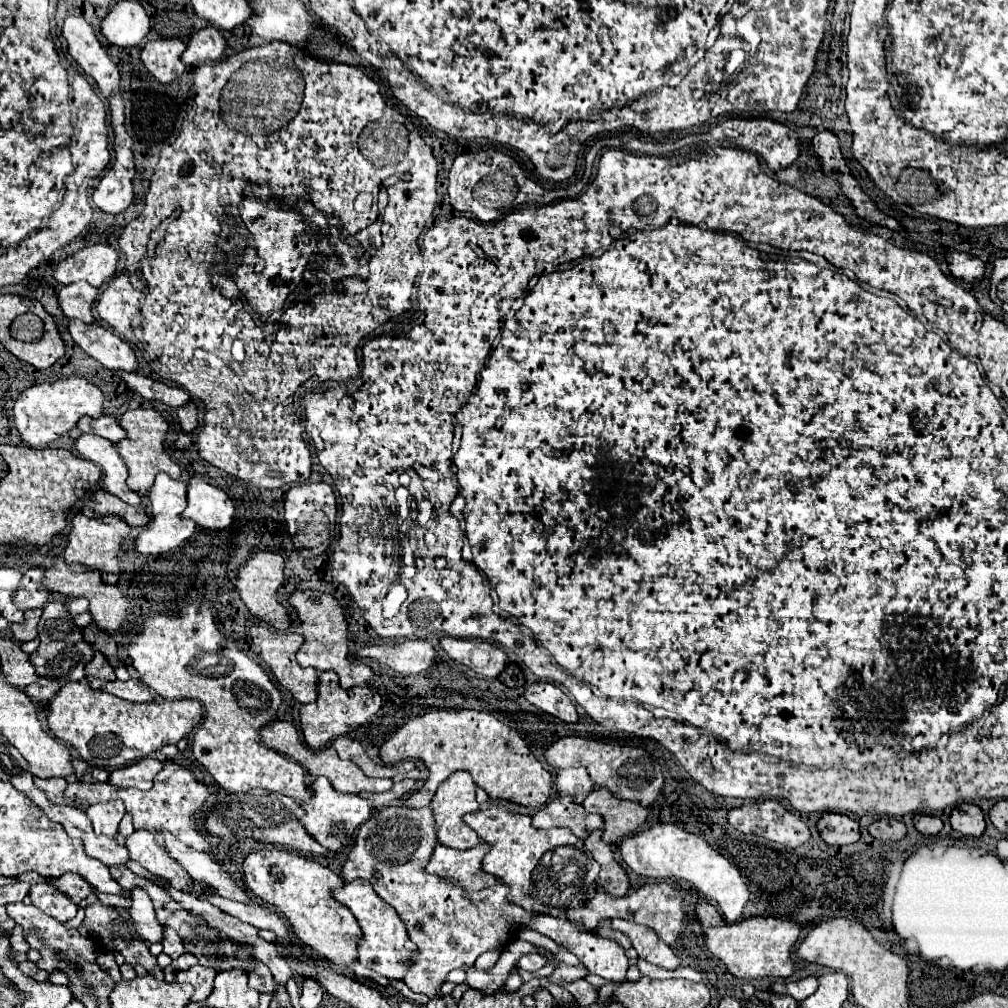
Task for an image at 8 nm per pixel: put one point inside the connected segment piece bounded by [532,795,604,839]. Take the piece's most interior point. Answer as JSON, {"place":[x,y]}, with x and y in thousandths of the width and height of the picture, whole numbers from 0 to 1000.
{"place":[558,805]}

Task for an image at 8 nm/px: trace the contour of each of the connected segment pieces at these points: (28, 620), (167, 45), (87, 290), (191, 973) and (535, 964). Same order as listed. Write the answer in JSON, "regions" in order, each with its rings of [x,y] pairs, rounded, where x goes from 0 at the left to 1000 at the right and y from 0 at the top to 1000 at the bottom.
{"regions":[[[[42,604],[27,605],[24,609],[25,615],[22,620],[14,618],[10,620],[10,626],[18,638],[30,636],[37,631],[37,620],[42,610]]],[[[157,39],[141,47],[141,63],[159,80],[169,82],[185,70],[181,63],[181,53],[185,51],[185,41],[179,39]]],[[[77,279],[73,283],[65,283],[58,291],[60,305],[67,316],[79,316],[83,320],[95,320],[91,314],[91,305],[95,299],[97,287],[85,283],[85,279]]],[[[192,957],[192,959],[185,961],[185,963],[179,963],[175,967],[175,973],[177,975],[188,975],[188,977],[192,977],[190,993],[200,993],[200,991],[204,991],[208,987],[208,981],[210,981],[214,965],[216,965],[214,961]]],[[[524,945],[522,949],[518,949],[518,951],[514,953],[514,959],[516,959],[516,961],[522,961],[522,963],[536,963],[542,955],[544,955],[544,951],[542,951],[540,947]]]]}

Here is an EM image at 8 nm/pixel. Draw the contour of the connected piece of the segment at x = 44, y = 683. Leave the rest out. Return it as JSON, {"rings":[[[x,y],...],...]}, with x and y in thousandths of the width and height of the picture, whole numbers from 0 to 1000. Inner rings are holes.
{"rings":[[[42,672],[36,678],[24,682],[24,686],[28,688],[28,691],[38,693],[38,695],[50,695],[58,688],[58,684],[60,684],[60,676],[48,674],[48,672]]]}

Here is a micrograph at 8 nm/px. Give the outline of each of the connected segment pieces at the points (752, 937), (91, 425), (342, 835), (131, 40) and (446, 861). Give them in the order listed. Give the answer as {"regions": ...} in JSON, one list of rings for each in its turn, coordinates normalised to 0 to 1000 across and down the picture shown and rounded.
{"regions":[[[[694,896],[690,900],[690,908],[698,920],[700,939],[708,949],[720,955],[724,965],[736,971],[750,971],[784,969],[790,963],[790,955],[786,953],[786,939],[796,924],[796,918],[792,914],[774,910],[744,910],[734,916],[722,916],[704,896]]],[[[101,412],[97,416],[91,414],[83,414],[81,418],[77,418],[77,426],[81,430],[93,430],[99,432],[111,439],[117,439],[119,436],[125,434],[125,428],[119,424],[119,420],[111,414],[111,412]]],[[[315,771],[310,777],[310,785],[312,785],[310,793],[306,797],[302,797],[304,807],[302,807],[302,811],[298,811],[304,824],[327,844],[335,844],[337,840],[343,840],[347,830],[353,826],[353,822],[369,811],[367,795],[357,789],[351,789],[351,787],[335,787],[323,771]]],[[[119,1],[101,21],[101,35],[117,47],[135,47],[149,33],[149,17],[135,1]]],[[[476,836],[470,842],[454,844],[442,838],[433,838],[431,850],[425,856],[425,866],[437,866],[440,870],[448,870],[456,874],[462,882],[478,882],[492,880],[494,872],[486,866],[478,864],[478,852],[486,844],[484,836]]]]}

